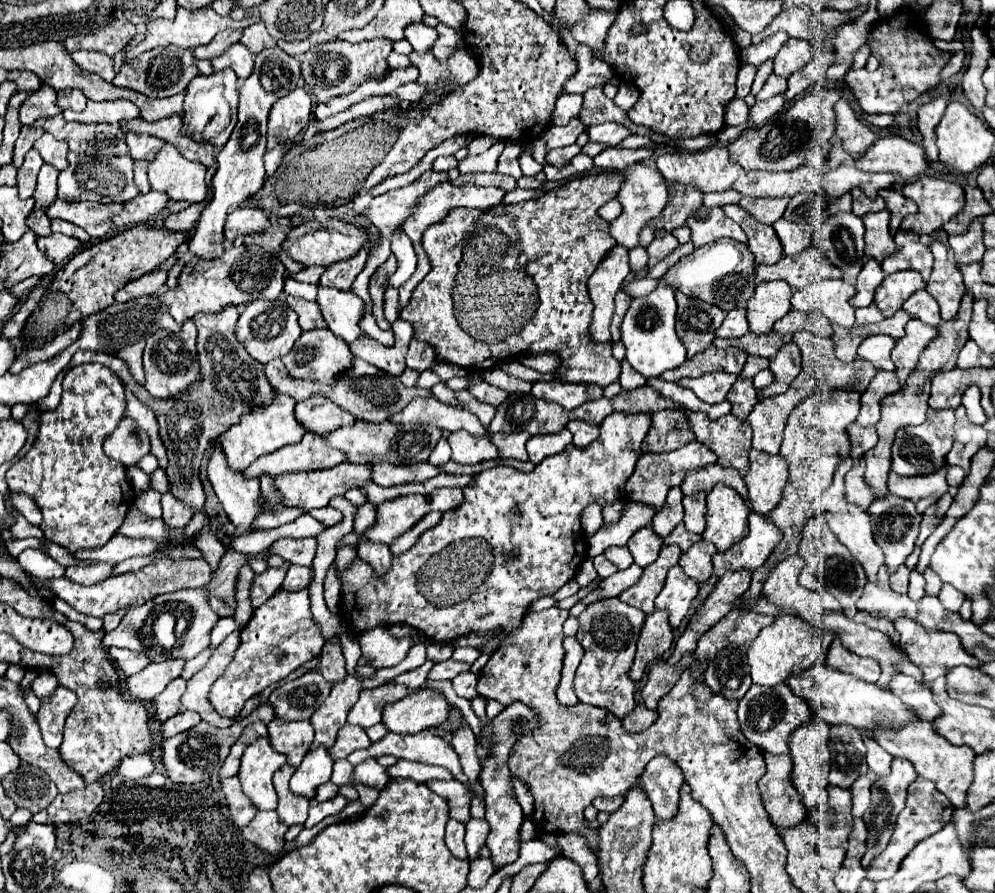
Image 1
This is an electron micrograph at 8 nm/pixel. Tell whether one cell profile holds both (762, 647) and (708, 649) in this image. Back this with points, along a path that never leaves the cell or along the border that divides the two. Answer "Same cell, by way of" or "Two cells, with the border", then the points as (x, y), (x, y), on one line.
Two cells, with the border (753, 684), (747, 666), (747, 652), (749, 651), (749, 646), (752, 646), (754, 639), (760, 634), (760, 631), (764, 627), (773, 625), (775, 618)

